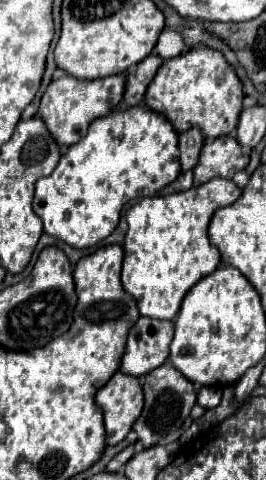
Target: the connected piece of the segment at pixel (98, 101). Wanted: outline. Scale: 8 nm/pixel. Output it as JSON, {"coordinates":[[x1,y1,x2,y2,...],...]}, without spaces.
{"coordinates":[[113,74,107,78,99,78,99,80,77,80,73,76,61,76,59,80,53,80,47,86,47,90,39,102,37,116,45,122,47,130,55,138,55,142,61,148,67,148,85,136,89,124,95,118,109,114,113,110,113,106,117,106,121,102,123,86,125,86,123,74]]}

